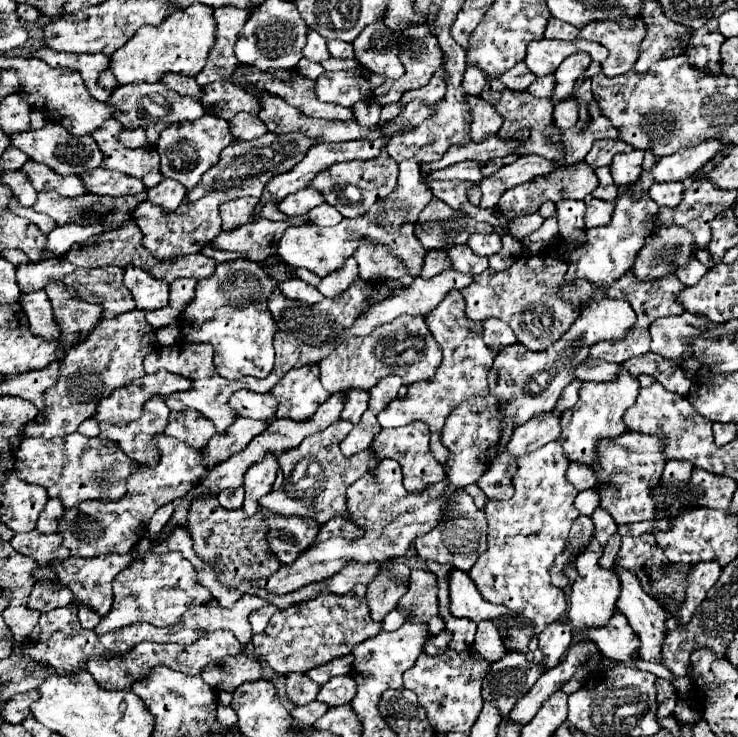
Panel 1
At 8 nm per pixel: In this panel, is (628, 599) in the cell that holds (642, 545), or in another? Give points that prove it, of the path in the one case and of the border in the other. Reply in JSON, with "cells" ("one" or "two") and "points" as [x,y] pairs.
{"cells":"two","points":[[618,574],[620,569],[633,572],[640,580],[645,592],[648,592],[649,596],[655,598],[671,614]]}

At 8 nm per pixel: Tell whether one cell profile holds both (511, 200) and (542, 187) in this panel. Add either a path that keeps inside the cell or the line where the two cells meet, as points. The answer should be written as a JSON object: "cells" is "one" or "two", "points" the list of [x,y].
{"cells":"one","points":[[514,204]]}

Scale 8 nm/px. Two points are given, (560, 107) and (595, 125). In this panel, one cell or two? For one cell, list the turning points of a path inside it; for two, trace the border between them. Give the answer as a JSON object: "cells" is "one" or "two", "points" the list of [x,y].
{"cells":"two","points":[[560,130],[572,128],[572,125],[578,122],[578,102],[577,93],[575,91]]}

